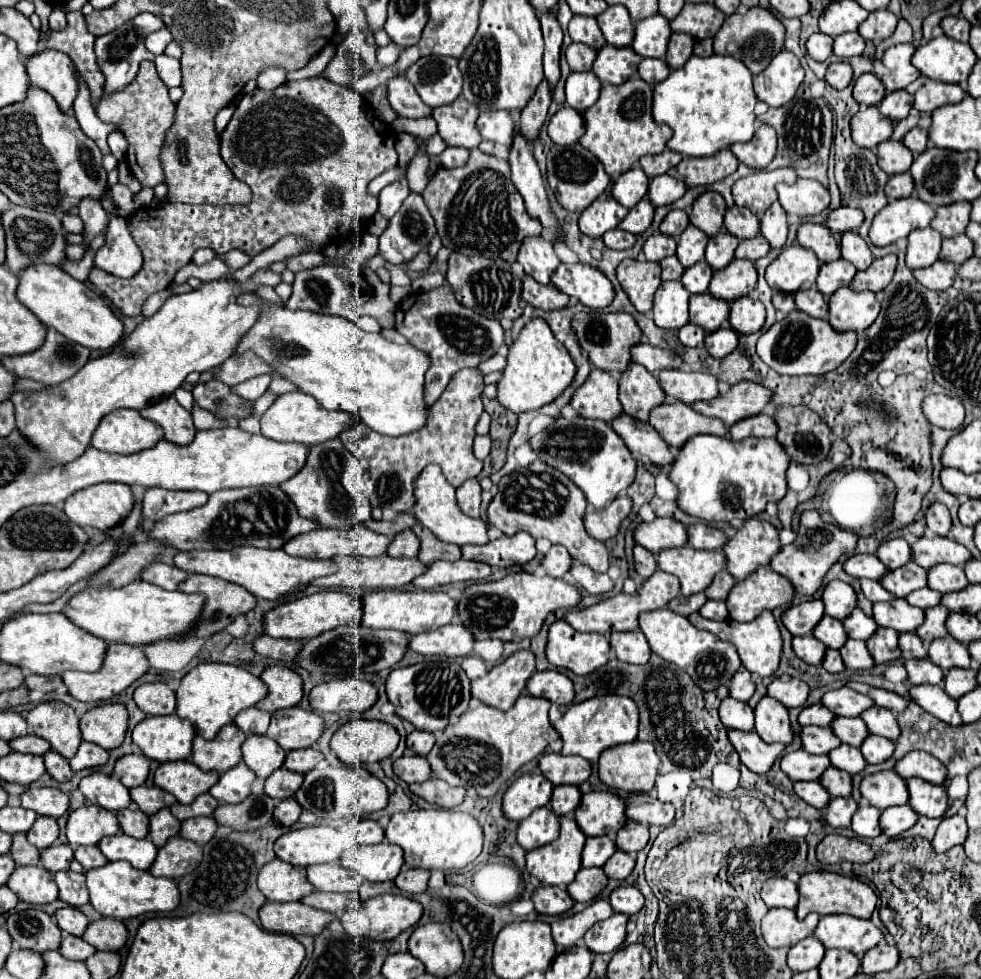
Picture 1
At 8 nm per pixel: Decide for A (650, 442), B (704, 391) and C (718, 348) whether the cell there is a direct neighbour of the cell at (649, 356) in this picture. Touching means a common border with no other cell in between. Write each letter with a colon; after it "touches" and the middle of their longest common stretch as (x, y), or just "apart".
A: apart
B: touches (669, 368)
C: apart

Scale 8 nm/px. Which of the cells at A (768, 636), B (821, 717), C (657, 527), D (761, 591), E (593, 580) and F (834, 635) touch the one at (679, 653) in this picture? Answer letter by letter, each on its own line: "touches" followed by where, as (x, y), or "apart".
A: touches (718, 638)
B: apart
C: apart
D: apart
E: apart
F: apart

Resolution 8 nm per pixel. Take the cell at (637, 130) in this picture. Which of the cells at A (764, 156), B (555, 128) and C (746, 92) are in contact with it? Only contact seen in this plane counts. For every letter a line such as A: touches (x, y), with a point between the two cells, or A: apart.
A: apart
B: touches (584, 126)
C: touches (659, 122)

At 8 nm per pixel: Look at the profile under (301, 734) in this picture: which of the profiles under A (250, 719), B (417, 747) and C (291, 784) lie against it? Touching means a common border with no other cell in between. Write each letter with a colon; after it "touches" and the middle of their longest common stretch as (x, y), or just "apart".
A: touches (269, 723)
B: apart
C: apart

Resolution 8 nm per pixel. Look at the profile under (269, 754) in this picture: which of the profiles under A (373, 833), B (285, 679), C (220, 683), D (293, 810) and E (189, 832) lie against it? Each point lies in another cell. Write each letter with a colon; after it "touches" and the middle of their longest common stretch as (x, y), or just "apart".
A: apart
B: apart
C: apart
D: apart
E: apart

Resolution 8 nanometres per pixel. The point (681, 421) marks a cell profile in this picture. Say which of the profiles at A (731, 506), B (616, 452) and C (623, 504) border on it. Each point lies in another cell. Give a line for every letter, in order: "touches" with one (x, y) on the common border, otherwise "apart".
A: touches (702, 433)
B: apart
C: apart

